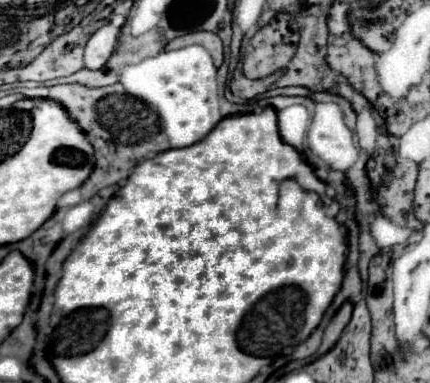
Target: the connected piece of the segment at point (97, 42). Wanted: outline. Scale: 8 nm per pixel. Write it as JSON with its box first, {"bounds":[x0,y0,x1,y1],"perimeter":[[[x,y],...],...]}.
{"bounds":[85,25,119,69],"perimeter":[[[105,25],[99,31],[95,31],[85,47],[85,67],[101,69],[115,51],[117,37],[119,37],[119,29],[113,25]]]}

